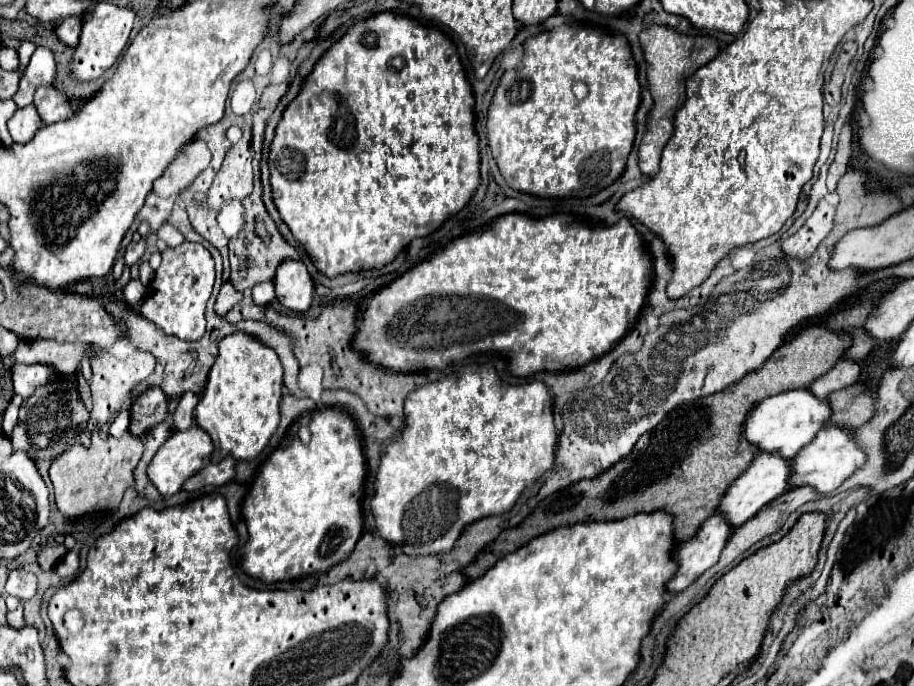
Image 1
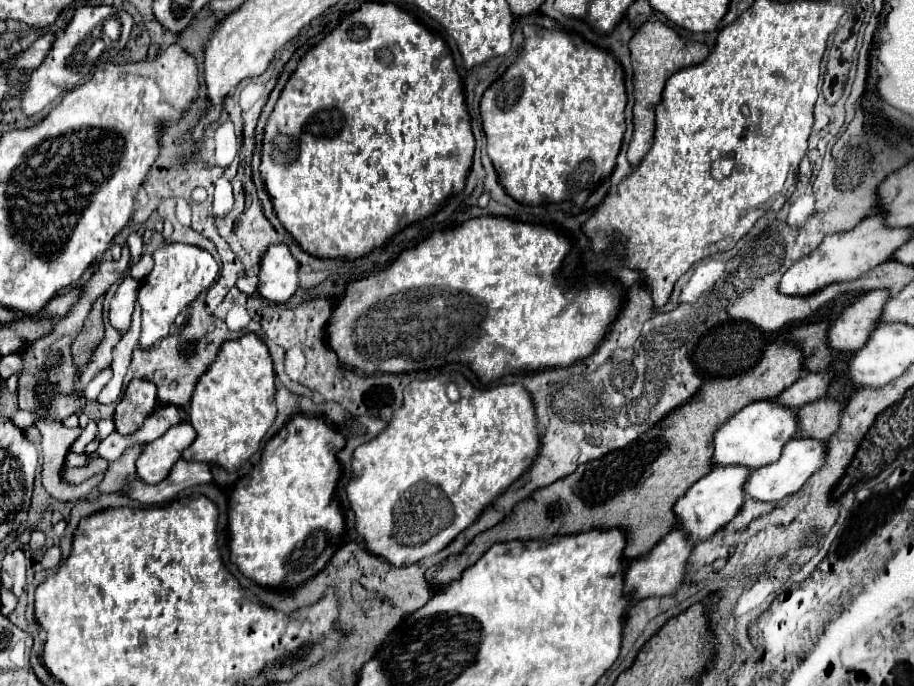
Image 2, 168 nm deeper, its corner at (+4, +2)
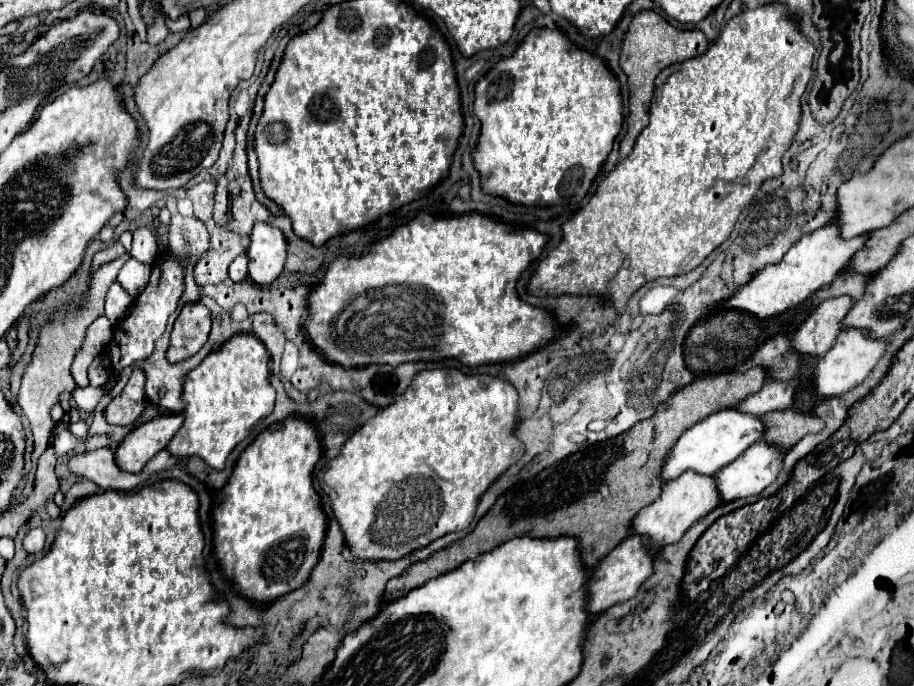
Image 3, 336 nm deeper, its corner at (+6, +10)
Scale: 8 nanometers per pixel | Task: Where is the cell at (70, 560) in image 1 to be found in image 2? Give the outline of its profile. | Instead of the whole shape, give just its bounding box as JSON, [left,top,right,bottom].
[42,547,62,569]

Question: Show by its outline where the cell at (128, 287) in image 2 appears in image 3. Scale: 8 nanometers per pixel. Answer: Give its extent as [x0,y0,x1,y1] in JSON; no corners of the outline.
[104,283,132,323]

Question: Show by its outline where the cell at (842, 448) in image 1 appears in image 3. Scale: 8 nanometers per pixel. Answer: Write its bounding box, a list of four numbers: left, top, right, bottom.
[714,441,784,503]

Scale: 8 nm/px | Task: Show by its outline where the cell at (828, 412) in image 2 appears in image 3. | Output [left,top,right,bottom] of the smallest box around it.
[760,409,824,449]

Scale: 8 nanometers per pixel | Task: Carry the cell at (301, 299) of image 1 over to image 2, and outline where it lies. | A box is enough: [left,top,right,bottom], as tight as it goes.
[260,243,298,303]

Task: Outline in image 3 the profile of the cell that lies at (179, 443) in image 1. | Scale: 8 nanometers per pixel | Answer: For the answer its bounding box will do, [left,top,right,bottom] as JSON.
[114,413,182,473]

